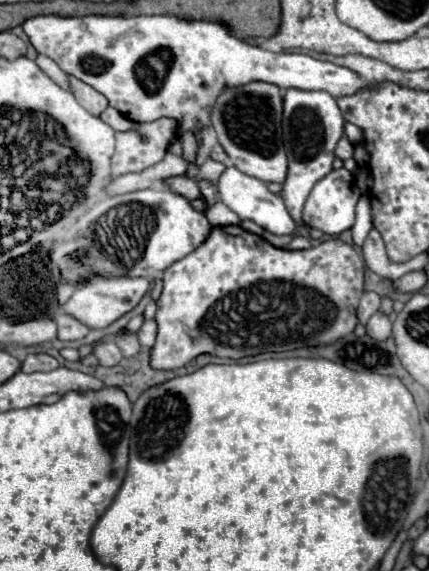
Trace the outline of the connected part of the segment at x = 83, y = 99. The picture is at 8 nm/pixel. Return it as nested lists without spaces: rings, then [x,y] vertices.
[[[67,76],[67,78],[69,78],[69,86],[71,86],[73,96],[77,96],[77,102],[87,112],[93,112],[93,116],[99,116],[109,106],[109,102],[105,100],[105,96],[101,96],[95,88],[89,88],[89,84],[77,80],[75,76]]]

